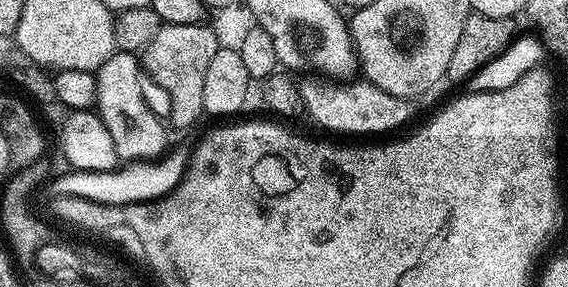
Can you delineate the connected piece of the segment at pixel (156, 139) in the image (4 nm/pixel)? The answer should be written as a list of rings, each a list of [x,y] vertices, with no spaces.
[[[115,50],[113,55],[100,65],[94,77],[96,83],[96,99],[94,107],[100,121],[108,133],[112,133],[112,145],[116,145],[119,160],[137,161],[154,160],[167,150],[167,124],[158,120],[158,115],[146,104],[146,95],[142,92],[140,59],[133,51]]]

